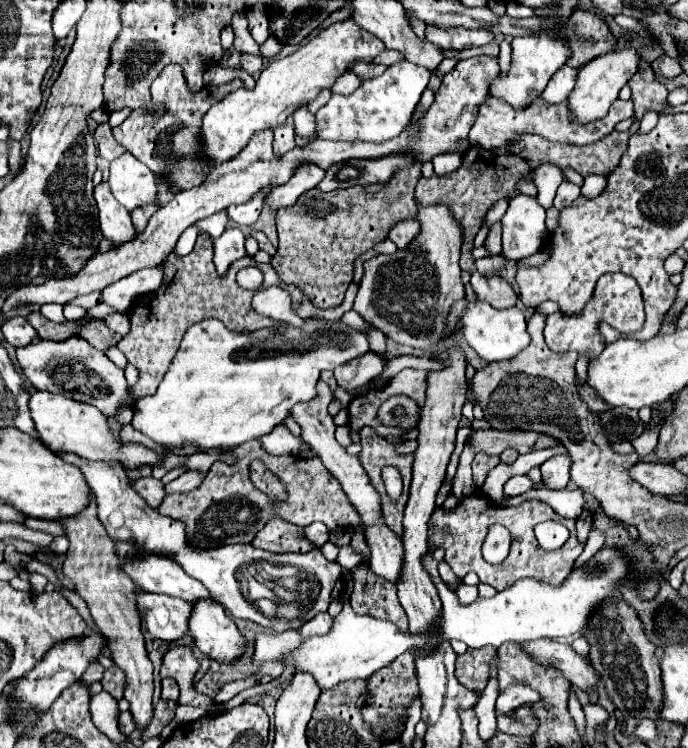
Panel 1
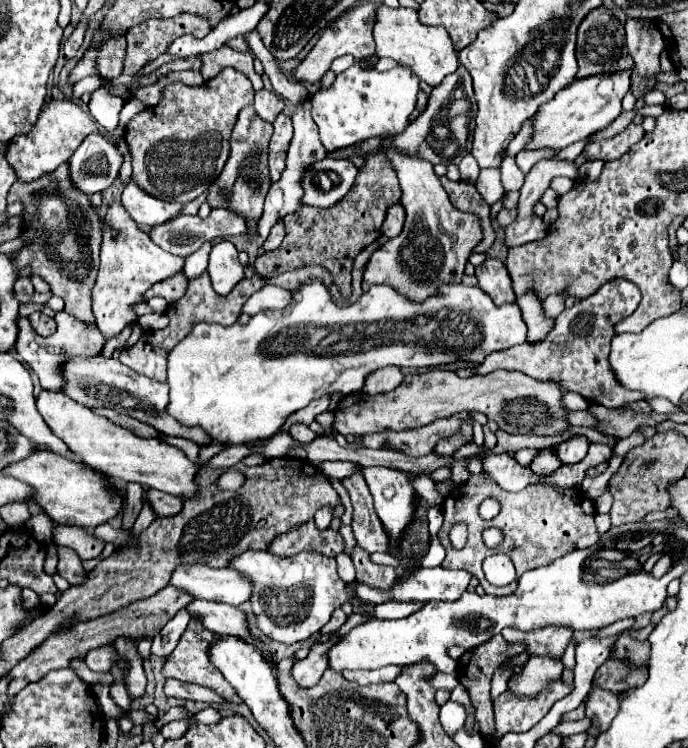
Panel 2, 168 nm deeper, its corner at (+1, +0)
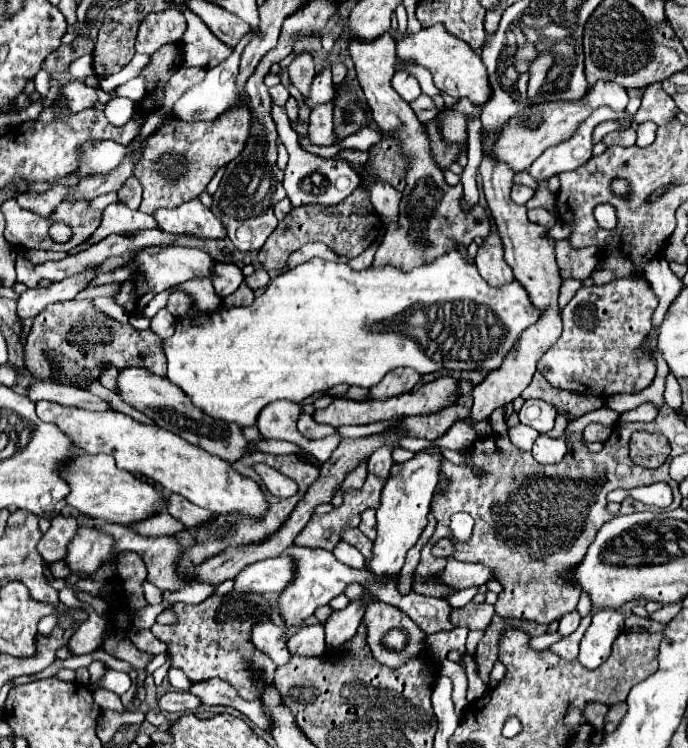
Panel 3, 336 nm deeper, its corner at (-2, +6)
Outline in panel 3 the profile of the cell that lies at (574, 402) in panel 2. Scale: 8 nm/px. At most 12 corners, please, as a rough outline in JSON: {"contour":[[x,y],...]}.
{"contour":[[526,400],[520,422],[540,434],[552,430],[552,406],[544,400]]}

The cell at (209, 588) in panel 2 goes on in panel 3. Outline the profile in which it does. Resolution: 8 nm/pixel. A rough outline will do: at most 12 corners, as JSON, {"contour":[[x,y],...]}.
{"contour":[[268,558],[234,578],[238,592],[280,592],[292,580],[292,558]]}

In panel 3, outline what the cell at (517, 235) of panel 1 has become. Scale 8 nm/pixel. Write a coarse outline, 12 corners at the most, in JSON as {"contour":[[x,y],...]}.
{"contour":[[606,106],[580,124],[568,142],[548,148],[530,176],[548,180],[592,158],[592,130],[618,118]]}

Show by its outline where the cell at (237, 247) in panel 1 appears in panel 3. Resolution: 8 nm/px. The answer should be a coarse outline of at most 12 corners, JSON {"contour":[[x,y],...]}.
{"contour":[[214,262],[218,296],[238,290],[244,274],[234,262]]}

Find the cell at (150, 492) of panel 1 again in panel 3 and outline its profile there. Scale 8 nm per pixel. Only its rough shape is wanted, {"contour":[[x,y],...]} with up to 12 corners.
{"contour":[[168,496],[166,510],[186,528],[212,518],[182,496]]}

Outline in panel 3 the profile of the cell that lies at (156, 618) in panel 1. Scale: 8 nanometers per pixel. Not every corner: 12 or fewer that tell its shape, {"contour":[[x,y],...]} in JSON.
{"contour":[[270,620],[252,626],[250,642],[276,664],[290,658],[286,628]]}

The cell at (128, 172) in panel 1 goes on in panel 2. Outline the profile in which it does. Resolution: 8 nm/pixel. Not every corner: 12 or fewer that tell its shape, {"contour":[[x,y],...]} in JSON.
{"contour":[[133,180],[121,202],[141,226],[159,226],[183,210],[145,194]]}

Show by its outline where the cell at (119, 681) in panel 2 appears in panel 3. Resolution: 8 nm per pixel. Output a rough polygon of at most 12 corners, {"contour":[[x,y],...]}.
{"contour":[[98,688],[94,700],[102,710],[124,712],[118,694]]}

